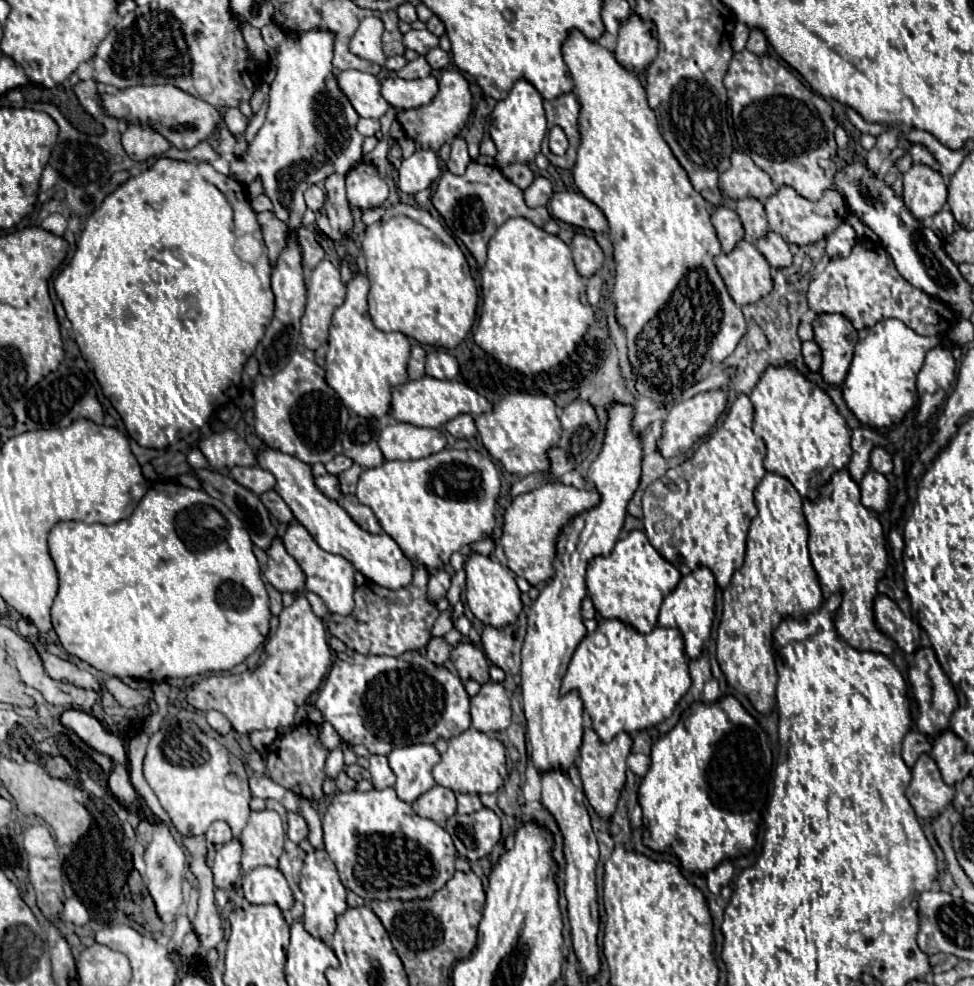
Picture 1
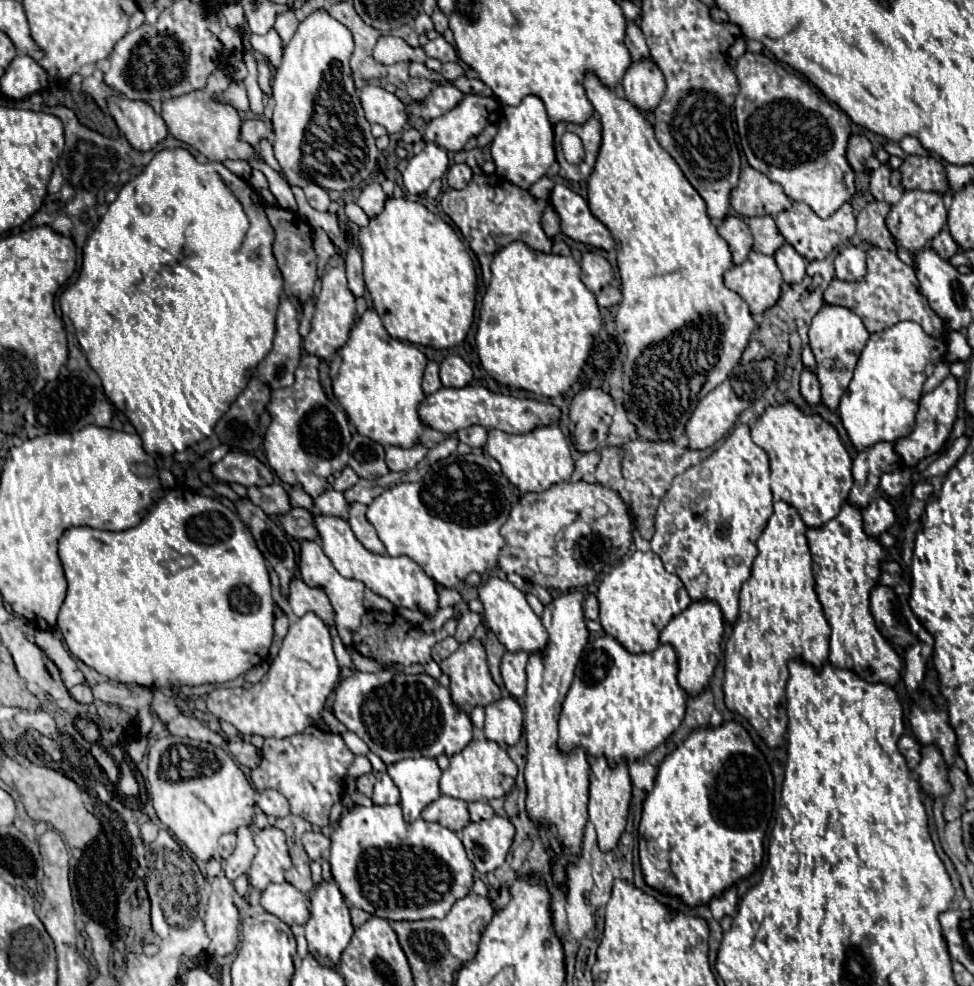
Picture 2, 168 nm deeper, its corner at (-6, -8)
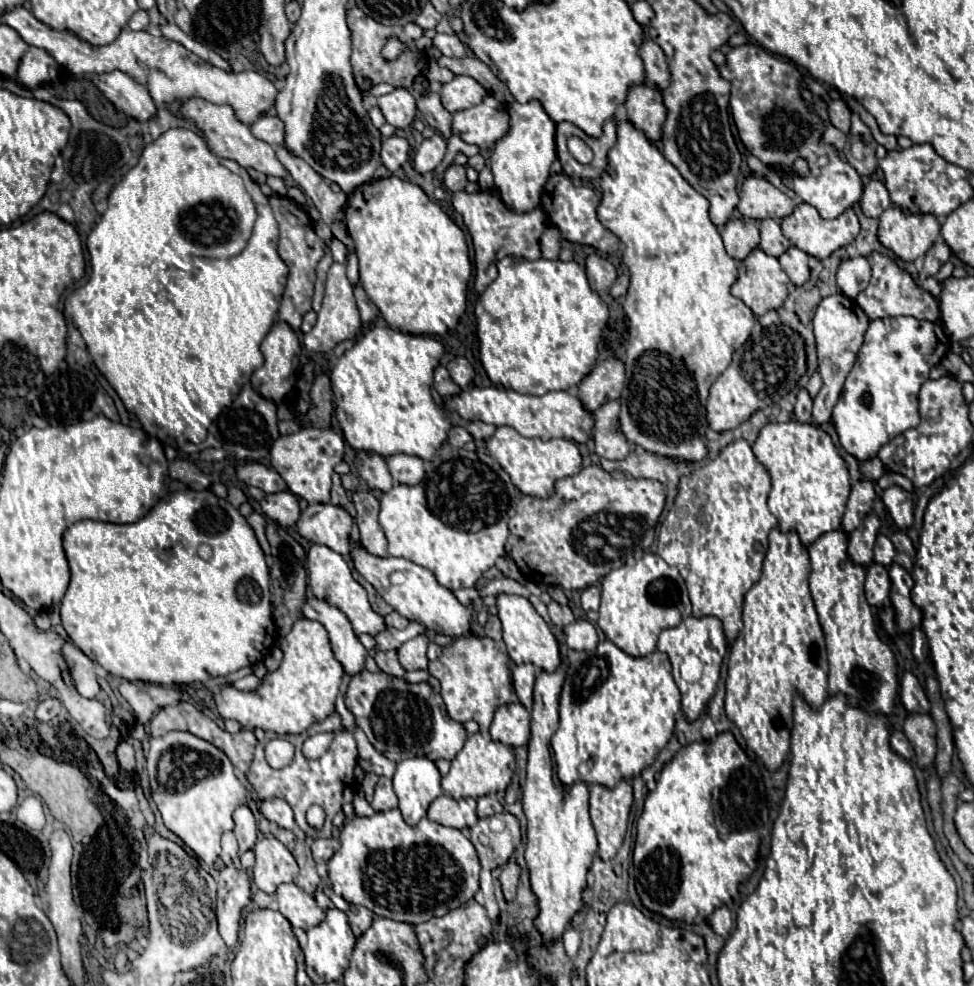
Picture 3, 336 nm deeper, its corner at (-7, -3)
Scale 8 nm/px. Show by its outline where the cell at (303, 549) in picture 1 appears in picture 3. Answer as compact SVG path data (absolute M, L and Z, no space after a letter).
M311 545L309 553L307 553L307 573L309 573L309 587L311 587L313 595L319 599L327 599L331 605L339 607L349 617L355 635L369 633L375 637L379 631L385 629L383 617L371 609L371 605L367 601L367 591L363 589L363 585L359 585L353 579L347 561L339 553L335 553L327 545Z

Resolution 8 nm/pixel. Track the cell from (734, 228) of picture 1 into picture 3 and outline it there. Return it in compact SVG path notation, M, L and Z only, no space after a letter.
M729 219L721 227L721 237L733 259L745 259L759 245L759 229L747 219Z

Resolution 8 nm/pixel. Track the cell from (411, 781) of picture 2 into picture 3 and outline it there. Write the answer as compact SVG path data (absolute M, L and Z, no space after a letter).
M409 757L397 763L397 771L393 775L393 789L399 797L399 809L407 825L417 825L419 819L425 817L429 805L443 793L439 781L441 781L441 773L437 765L427 757Z

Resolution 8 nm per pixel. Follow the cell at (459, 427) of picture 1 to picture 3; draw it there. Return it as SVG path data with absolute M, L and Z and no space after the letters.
M473 421L473 423L467 423L467 427L465 427L469 433L471 433L471 437L477 441L477 439L483 439L483 441L487 441L493 433L495 433L495 425L487 425L487 423L481 423L481 421Z

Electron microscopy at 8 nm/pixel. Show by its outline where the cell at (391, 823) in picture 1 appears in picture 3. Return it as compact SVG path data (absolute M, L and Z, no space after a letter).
M399 809L377 811L373 817L355 817L343 825L339 849L329 859L329 879L335 893L343 895L353 905L363 905L375 915L403 923L423 923L433 917L443 917L469 901L479 889L479 859L473 843L453 827L439 825L423 817L415 827L407 825Z

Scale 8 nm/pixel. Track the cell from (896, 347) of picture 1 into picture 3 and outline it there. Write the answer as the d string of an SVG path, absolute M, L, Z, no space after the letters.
M883 317L873 319L867 333L865 343L859 349L859 357L843 385L843 393L833 407L833 425L837 429L841 445L859 461L873 459L881 445L889 443L895 435L917 427L919 413L917 413L917 393L921 385L927 381L931 367L935 367L945 353L949 351L949 339L935 335L935 323L917 321L915 317Z

